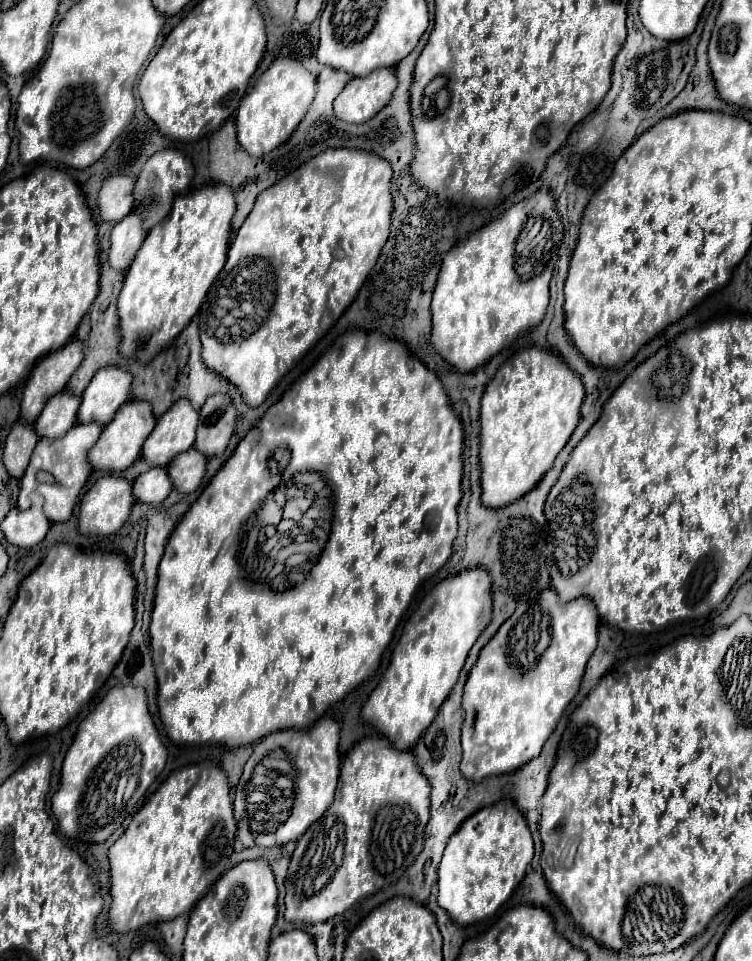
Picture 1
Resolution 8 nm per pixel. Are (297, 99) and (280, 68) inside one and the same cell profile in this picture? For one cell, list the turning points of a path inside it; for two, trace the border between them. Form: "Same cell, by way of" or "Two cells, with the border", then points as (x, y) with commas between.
Same cell, by way of (297, 91), (293, 72)

